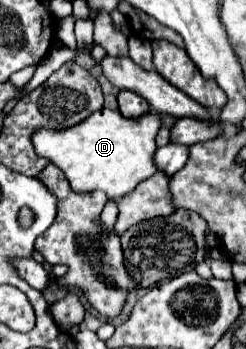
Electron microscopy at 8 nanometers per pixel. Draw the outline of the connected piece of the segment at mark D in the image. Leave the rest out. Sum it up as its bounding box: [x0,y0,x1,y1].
[33,107,159,201]

